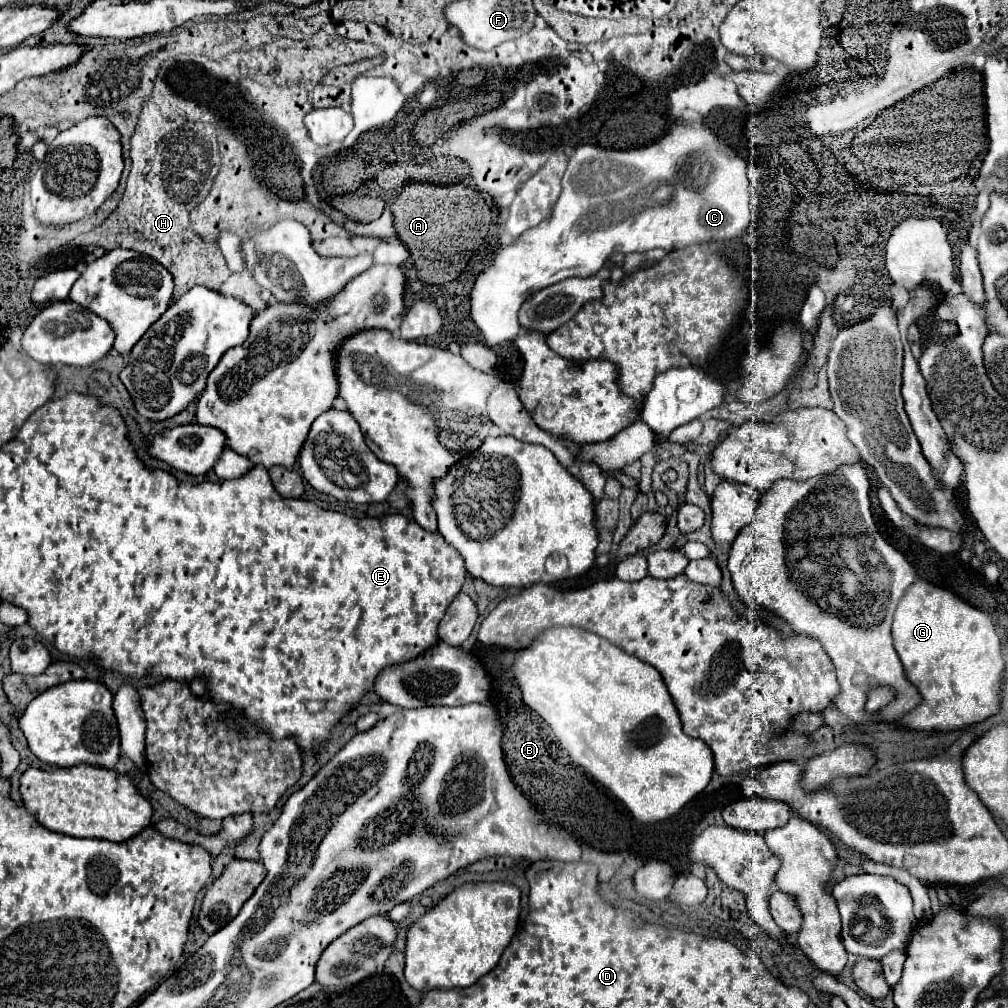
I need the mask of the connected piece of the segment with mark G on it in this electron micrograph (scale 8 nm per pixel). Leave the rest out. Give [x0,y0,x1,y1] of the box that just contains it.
[894,581,1004,731]

